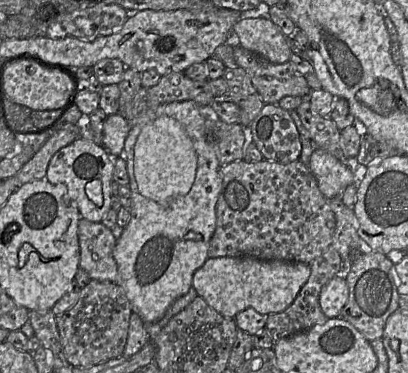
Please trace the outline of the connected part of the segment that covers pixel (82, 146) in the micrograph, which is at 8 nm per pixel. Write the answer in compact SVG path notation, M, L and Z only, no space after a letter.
M77 138L54 154L49 162L45 179L54 185L66 187L81 218L93 223L101 223L111 209L111 184L115 158L117 157L112 157L102 145Z

